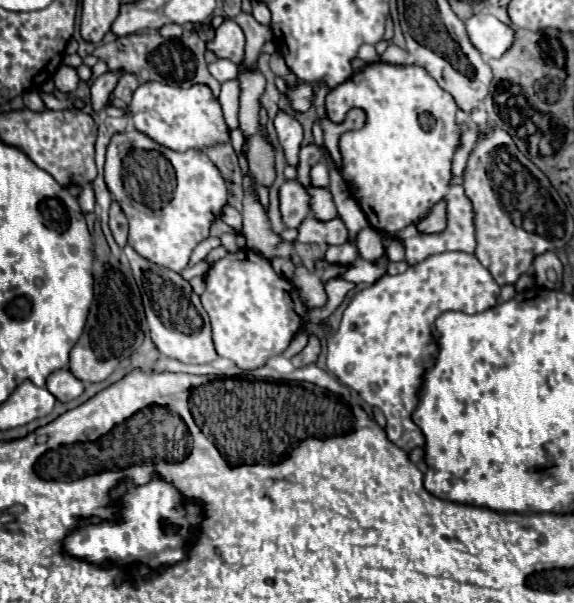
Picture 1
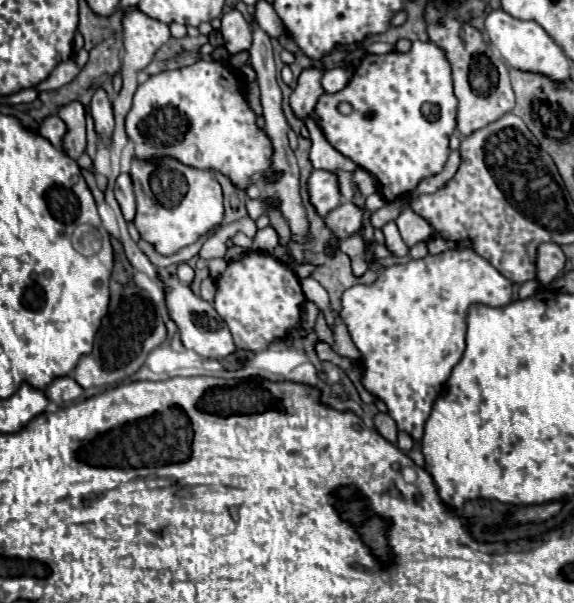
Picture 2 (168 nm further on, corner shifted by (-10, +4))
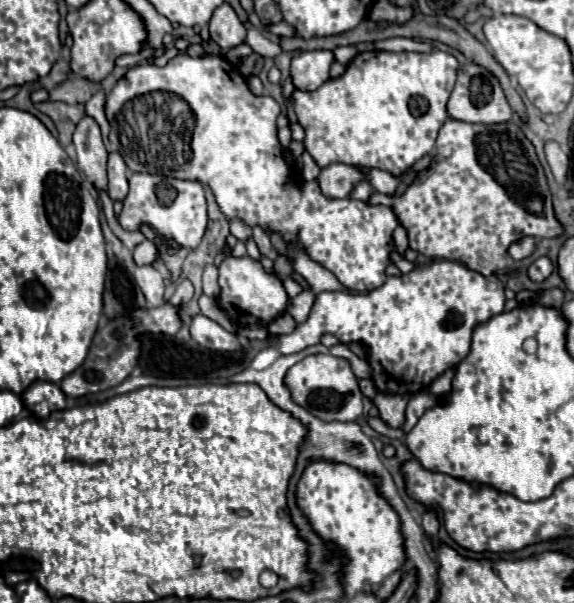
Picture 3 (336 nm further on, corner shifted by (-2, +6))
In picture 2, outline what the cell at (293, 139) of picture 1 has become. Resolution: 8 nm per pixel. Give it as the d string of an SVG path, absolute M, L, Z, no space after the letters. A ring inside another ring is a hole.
M308 67L300 73L298 85L294 87L292 97L290 97L290 107L300 119L304 119L306 115L314 111L318 97L324 93L322 83L320 83L322 75L324 75L324 69L318 69L318 67Z

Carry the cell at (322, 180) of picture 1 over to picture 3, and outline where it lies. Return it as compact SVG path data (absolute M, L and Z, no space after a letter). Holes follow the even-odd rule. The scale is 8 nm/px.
M362 179L354 189L352 189L352 193L350 193L350 197L352 199L368 199L370 197L370 193L372 193L374 189L372 189L372 185L366 181L366 179Z

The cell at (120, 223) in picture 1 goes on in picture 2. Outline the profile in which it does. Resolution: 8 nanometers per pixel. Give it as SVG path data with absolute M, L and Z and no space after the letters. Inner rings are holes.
M120 173L118 179L116 179L116 185L114 185L114 195L116 195L116 201L124 213L124 219L126 221L132 221L134 219L134 213L136 213L136 201L134 201L134 189L132 189L132 179L128 173Z

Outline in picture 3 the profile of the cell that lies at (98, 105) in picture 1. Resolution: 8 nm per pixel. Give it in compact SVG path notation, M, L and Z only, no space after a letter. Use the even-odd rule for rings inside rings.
M86 115L80 119L74 131L76 165L86 173L96 189L106 189L106 159L108 153L102 143L102 133L98 123Z

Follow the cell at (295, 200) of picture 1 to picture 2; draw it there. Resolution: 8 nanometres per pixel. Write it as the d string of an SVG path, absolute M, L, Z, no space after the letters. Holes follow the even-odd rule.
M314 171L310 175L308 187L310 187L310 201L322 217L326 217L334 207L342 203L338 177L332 171Z

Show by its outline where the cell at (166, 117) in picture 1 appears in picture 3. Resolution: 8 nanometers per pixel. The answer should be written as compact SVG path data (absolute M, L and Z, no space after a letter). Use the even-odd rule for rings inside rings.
M176 55L172 61L168 61L168 65L164 67L158 67L158 65L136 65L132 67L120 81L118 85L110 91L108 99L106 99L106 117L110 121L110 143L114 145L114 149L122 155L122 159L126 161L126 165L132 169L132 171L146 171L146 173L158 173L158 175L166 175L166 177L178 177L178 179L192 179L192 181L200 181L204 185L208 185L212 191L214 191L214 197L222 209L222 213L226 213L228 219L232 217L240 217L244 219L248 225L260 225L264 227L268 233L270 231L278 231L282 233L284 241L290 243L290 241L298 241L298 245L302 245L306 249L306 253L318 261L320 265L324 265L328 271L332 271L336 275L336 279L352 289L352 291L370 291L370 289L376 289L378 285L382 285L382 281L386 279L386 265L390 263L388 255L392 251L392 247L388 245L390 239L392 239L392 231L394 227L398 225L398 219L394 215L394 211L390 207L384 207L384 205L368 205L364 201L356 201L356 199L326 199L322 197L320 189L318 189L318 183L312 181L312 183L304 183L298 185L294 181L288 181L288 175L290 175L290 167L286 165L286 159L284 159L284 151L278 143L278 137L276 137L276 117L280 115L280 105L272 99L272 97L256 97L252 95L252 91L248 89L248 83L244 77L240 77L242 73L230 65L224 57L216 57L216 55L202 55L202 57L190 57L190 55Z

